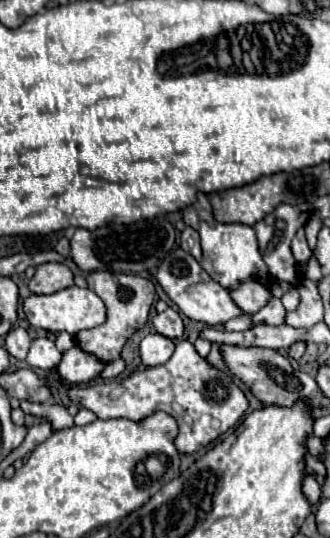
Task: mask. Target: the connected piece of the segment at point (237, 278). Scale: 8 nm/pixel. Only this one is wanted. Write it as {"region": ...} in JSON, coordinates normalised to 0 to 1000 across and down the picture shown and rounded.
{"region":[[[603,361],[603,372],[579,383],[567,383],[555,390],[555,409],[567,420],[591,424],[609,439],[609,461],[615,461],[615,480],[609,480],[609,494],[615,502],[652,520],[664,524],[682,539],[712,539],[724,535],[736,524],[791,524],[803,532],[821,532],[833,520],[821,517],[791,472],[785,472],[785,457],[779,457],[779,442],[773,442],[773,428],[761,420],[742,416],[664,416],[639,405],[639,379],[633,368],[621,361]]]}

